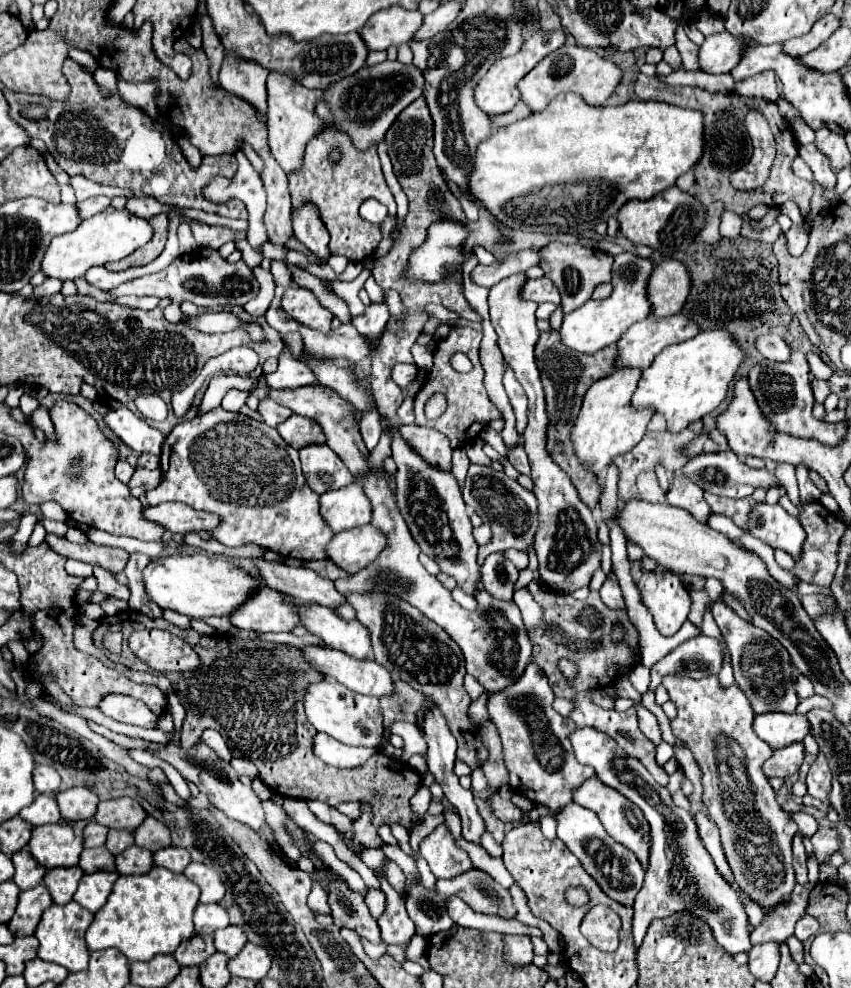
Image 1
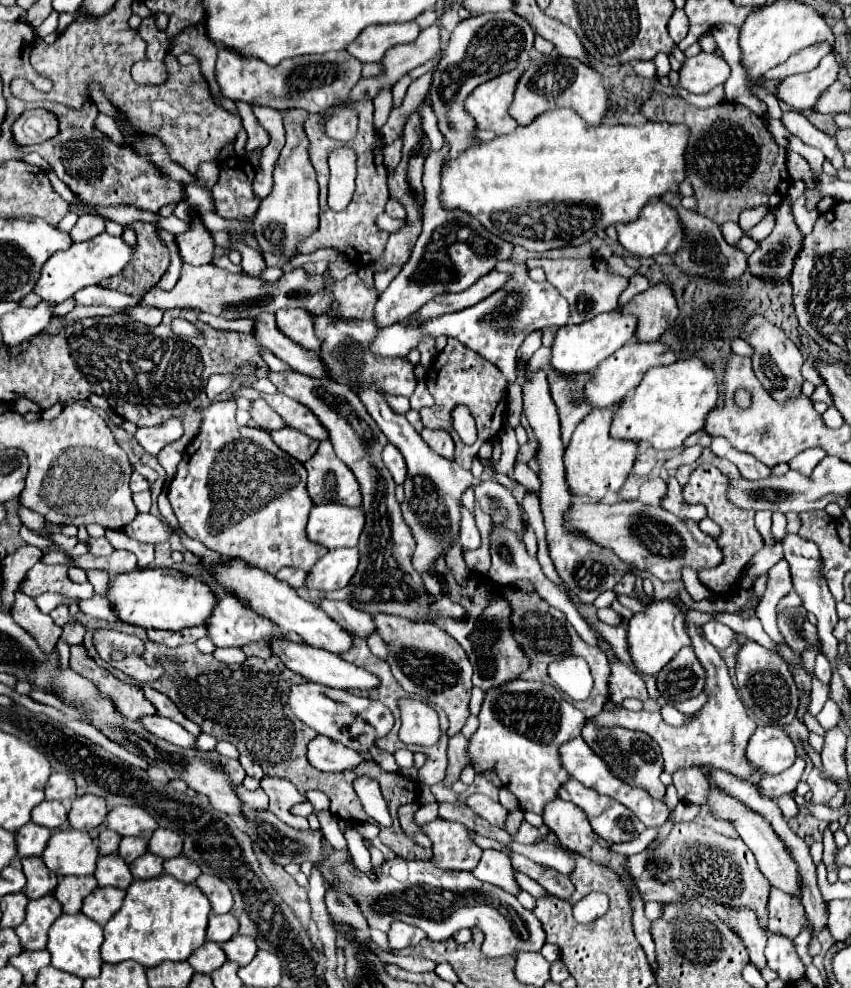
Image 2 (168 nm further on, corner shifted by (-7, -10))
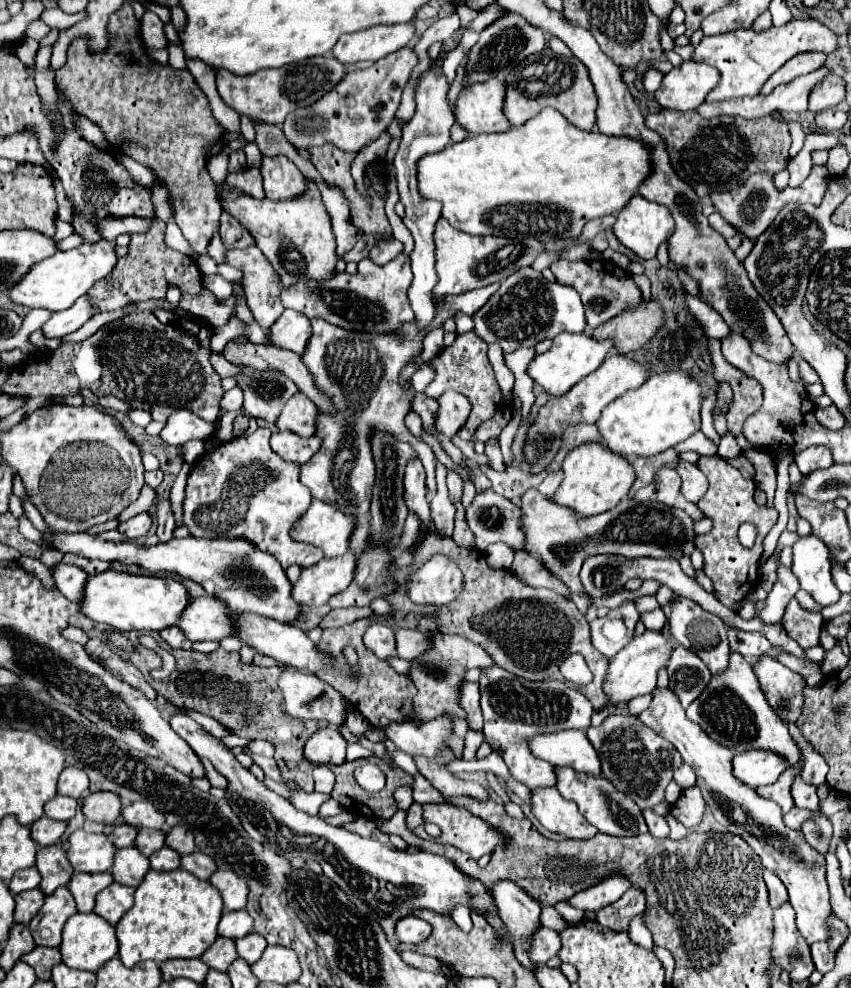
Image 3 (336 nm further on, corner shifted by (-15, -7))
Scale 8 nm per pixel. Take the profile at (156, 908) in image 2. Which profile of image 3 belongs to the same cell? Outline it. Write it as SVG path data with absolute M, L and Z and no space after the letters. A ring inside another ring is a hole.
M178 868L174 872L154 872L150 870L142 884L134 892L134 906L126 916L116 924L118 942L120 942L120 960L124 966L134 966L144 960L164 962L172 958L200 958L208 946L218 938L218 922L222 916L222 898L220 892L206 880L198 880L194 874Z

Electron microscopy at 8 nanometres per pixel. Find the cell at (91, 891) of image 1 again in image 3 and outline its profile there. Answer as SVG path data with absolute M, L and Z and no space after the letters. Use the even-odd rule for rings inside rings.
M110 884L96 896L94 912L108 920L110 924L118 924L118 920L132 908L134 904L134 888L122 884Z

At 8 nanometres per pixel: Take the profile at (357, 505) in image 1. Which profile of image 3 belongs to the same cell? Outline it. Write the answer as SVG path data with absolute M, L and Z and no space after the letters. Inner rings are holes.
M312 500L308 510L292 526L292 540L306 542L322 548L326 558L336 558L348 550L348 540L356 524L354 516L342 514L340 510Z

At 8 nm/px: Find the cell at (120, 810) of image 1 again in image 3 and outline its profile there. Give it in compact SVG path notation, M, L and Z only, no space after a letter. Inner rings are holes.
M132 802L122 810L122 822L134 828L162 828L164 814L152 806L152 802Z

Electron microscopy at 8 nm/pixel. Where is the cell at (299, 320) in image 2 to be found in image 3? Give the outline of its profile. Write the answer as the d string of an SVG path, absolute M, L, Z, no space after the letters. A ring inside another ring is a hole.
M286 308L278 318L278 322L272 324L272 328L268 328L266 338L270 340L270 344L292 350L298 356L302 356L310 334L312 334L310 320L304 318L304 314Z

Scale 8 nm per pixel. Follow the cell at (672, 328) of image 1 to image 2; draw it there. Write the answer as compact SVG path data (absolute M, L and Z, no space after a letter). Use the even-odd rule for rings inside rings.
M628 341L624 347L620 347L614 355L604 359L598 369L594 371L594 377L590 383L586 383L586 401L594 407L608 407L620 401L628 391L636 389L636 385L642 381L644 373L652 367L658 365L668 365L678 359L678 353L672 353L668 345L662 341L652 341L652 343L642 343L642 341Z

